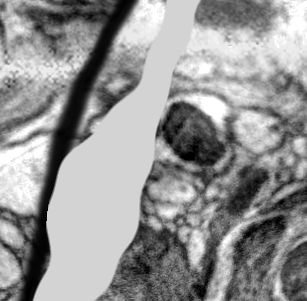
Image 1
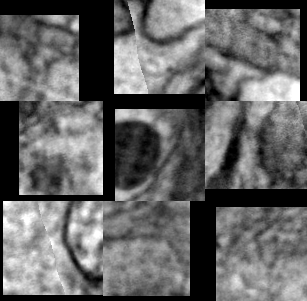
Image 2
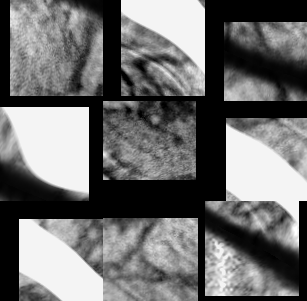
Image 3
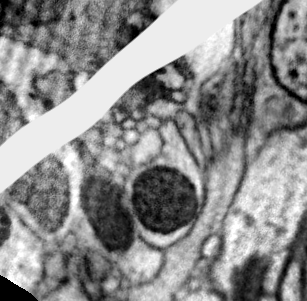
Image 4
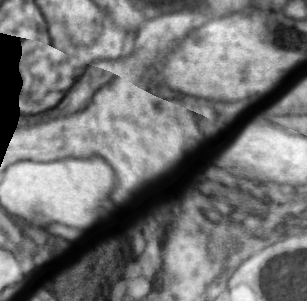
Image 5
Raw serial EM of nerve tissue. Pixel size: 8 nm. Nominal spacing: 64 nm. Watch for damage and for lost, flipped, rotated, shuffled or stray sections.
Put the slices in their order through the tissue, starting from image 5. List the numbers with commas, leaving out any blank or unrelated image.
5, 2, 1, 3, 4

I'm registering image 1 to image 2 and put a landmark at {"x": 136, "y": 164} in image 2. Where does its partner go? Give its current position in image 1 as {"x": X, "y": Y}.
{"x": 306, "y": 263}

